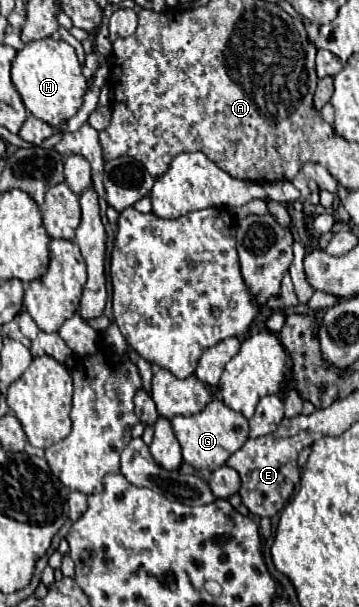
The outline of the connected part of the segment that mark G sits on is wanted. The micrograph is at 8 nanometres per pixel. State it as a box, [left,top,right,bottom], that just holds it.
[171,399,249,471]

